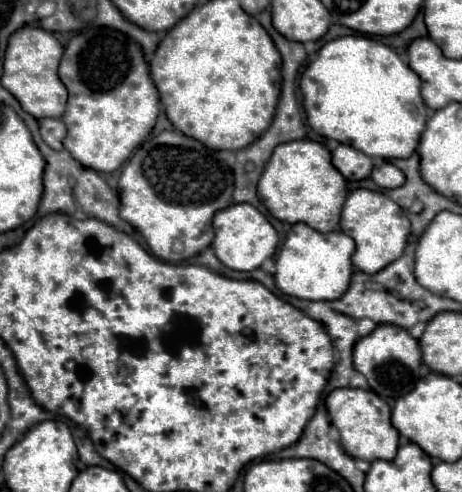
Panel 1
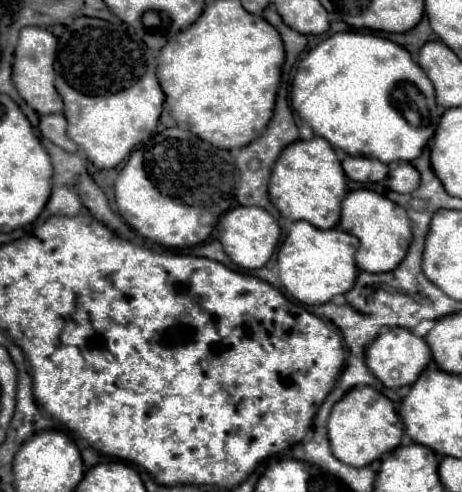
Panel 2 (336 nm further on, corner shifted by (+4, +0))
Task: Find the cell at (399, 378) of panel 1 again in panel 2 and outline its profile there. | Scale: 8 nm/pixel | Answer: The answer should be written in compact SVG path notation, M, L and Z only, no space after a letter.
M389 329L387 333L381 333L365 351L365 363L367 369L389 389L397 389L403 385L415 383L417 375L425 369L425 365L431 361L431 351L425 339L413 335L409 329Z

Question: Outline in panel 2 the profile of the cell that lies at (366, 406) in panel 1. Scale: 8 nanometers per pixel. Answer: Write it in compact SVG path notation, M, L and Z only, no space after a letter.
M353 387L331 411L329 415L329 423L327 423L327 435L329 435L329 443L331 443L331 451L333 455L343 461L345 465L351 465L351 467L365 467L369 465L371 461L377 461L381 459L387 451L393 451L399 441L401 441L401 435L403 435L403 423L399 419L399 415L395 413L393 409L393 403L379 391L375 391L373 387Z

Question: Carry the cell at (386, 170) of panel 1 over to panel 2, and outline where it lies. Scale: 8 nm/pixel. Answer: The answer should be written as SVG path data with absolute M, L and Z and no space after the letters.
M395 163L389 167L387 185L397 193L411 193L419 185L417 169L411 163Z

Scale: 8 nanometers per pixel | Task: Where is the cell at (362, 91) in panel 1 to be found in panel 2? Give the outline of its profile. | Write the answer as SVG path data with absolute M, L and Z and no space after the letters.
M359 31L335 33L307 53L293 79L291 105L301 119L311 125L315 135L327 139L333 147L339 147L349 155L375 157L383 163L413 161L419 157L439 121L433 85L411 55L389 39Z

